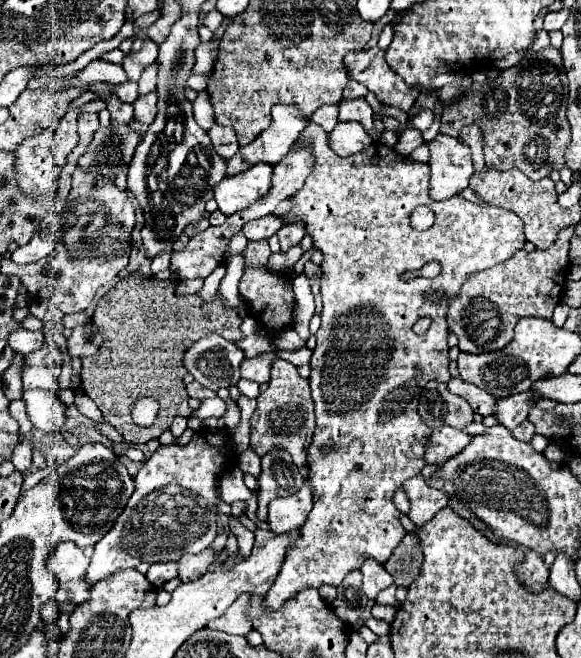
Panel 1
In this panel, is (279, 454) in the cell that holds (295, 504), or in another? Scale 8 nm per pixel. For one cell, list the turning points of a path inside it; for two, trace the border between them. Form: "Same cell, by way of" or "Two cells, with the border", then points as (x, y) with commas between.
Two cells, with the border (267, 521), (269, 504), (274, 499), (279, 499), (280, 497), (289, 497), (290, 495), (294, 495), (294, 493), (297, 493), (303, 487), (304, 479)

